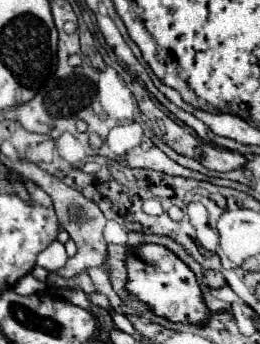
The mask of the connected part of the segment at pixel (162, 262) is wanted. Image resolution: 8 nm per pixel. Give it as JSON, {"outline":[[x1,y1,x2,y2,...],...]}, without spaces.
{"outline":[[139,244,135,246,135,250,129,248,125,256,125,266,125,290,141,304,151,308,155,316,183,324,205,324,209,320,211,312,203,300,203,292,197,284,193,270,183,260,179,260,179,256,175,256,169,248,159,244]]}

